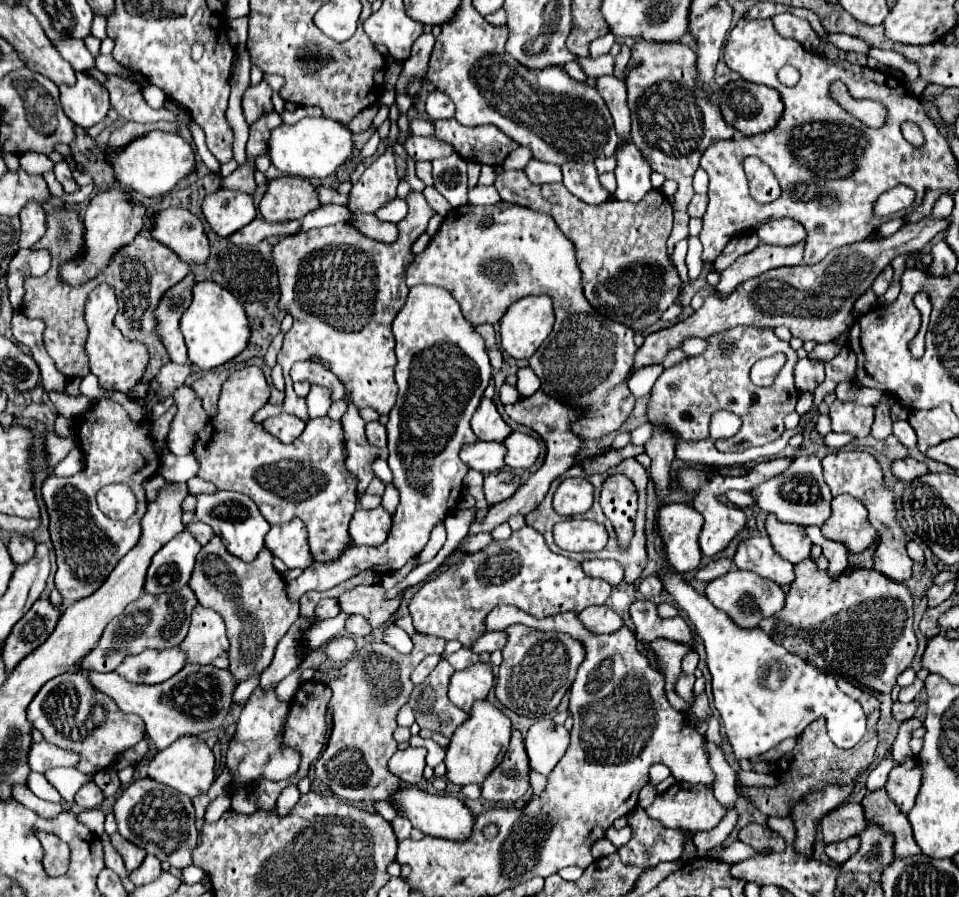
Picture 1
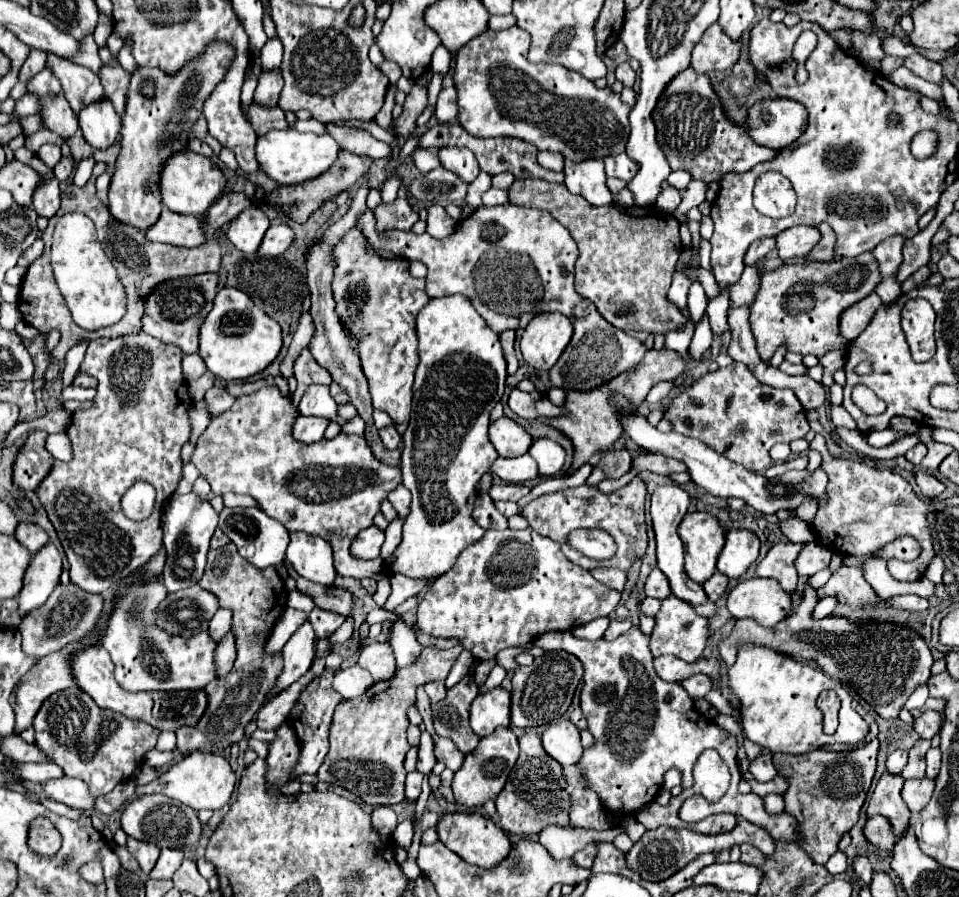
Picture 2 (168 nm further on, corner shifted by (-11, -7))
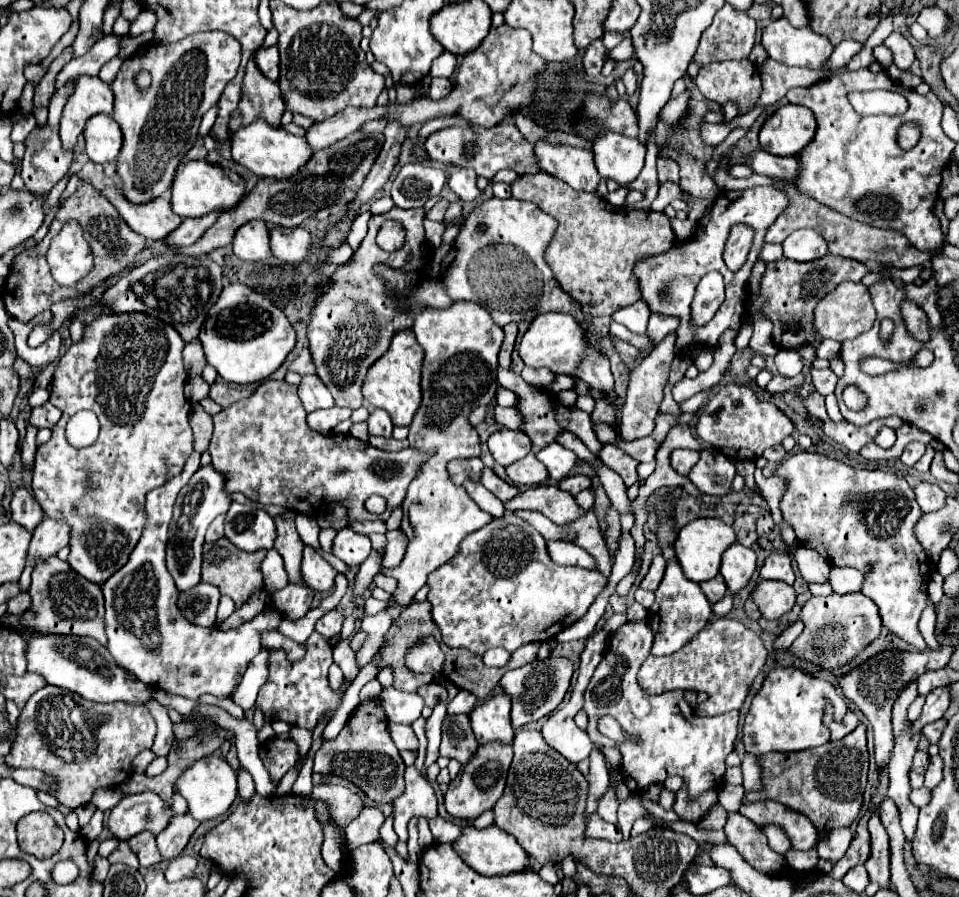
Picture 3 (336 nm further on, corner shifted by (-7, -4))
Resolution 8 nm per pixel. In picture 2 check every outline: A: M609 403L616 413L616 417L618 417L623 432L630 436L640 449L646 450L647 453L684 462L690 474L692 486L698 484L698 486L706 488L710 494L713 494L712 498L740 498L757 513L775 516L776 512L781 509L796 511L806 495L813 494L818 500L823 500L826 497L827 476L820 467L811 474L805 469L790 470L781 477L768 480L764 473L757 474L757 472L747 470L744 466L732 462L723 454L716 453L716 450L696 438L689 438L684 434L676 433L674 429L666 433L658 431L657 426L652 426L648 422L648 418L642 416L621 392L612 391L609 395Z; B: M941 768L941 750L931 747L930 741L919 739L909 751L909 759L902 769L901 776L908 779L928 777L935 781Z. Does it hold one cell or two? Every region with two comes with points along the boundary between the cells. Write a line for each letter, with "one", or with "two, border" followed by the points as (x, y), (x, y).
A: one
B: two, border (930, 746), (924, 756), (926, 776)

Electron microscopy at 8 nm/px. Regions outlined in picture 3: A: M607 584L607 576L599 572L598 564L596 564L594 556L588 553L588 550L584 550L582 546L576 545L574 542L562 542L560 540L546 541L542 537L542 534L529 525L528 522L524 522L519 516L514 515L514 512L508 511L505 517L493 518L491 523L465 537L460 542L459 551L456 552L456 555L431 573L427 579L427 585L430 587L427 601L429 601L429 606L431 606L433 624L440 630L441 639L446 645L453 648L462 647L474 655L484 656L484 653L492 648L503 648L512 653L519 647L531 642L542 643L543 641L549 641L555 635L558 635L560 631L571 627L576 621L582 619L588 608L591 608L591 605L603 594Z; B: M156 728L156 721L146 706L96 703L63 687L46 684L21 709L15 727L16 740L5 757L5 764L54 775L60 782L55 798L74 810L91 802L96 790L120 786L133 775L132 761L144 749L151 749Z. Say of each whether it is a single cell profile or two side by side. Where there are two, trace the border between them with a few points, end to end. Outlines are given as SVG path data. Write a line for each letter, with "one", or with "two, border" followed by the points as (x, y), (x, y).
A: two, border (547, 541), (547, 552), (555, 562), (563, 565), (576, 565), (583, 568), (597, 569)
B: one

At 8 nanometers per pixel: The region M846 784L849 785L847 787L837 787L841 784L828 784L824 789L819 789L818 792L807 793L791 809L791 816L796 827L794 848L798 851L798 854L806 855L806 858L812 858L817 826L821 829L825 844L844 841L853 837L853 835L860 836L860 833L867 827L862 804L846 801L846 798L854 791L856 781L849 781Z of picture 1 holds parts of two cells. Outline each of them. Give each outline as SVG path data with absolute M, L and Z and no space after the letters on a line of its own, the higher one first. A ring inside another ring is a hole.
M849 781L847 787L837 787L841 784L828 784L818 792L807 793L791 809L791 816L796 827L794 848L798 854L812 858L812 848L816 839L816 828L821 818L834 811L846 802L846 798L854 791L856 781Z
M844 802L842 806L825 815L825 818L821 818L819 827L825 844L844 841L853 835L860 836L867 827L862 804Z

